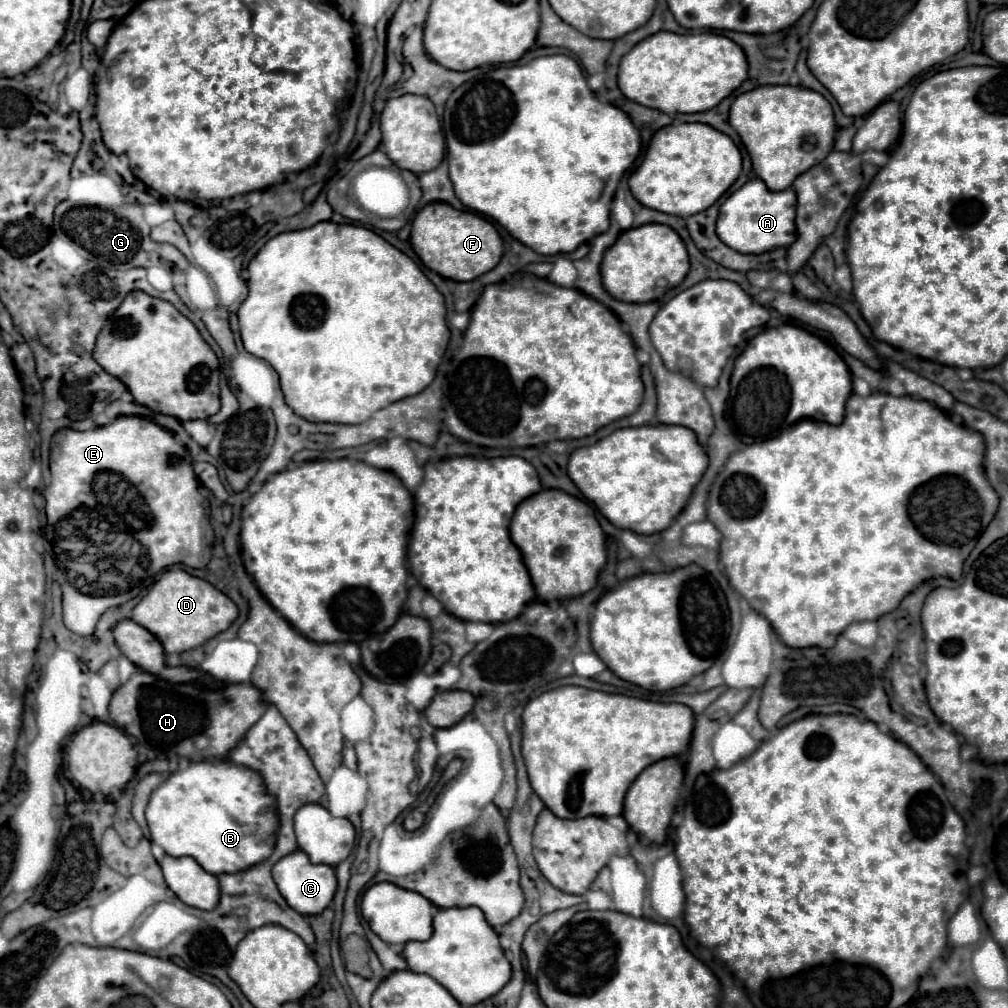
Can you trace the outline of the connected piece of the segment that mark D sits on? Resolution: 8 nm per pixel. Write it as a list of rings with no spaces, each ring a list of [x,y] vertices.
[[[169,569],[151,587],[151,591],[141,599],[141,603],[133,609],[131,619],[135,623],[143,625],[145,629],[149,629],[153,635],[157,635],[167,653],[183,653],[183,651],[189,651],[189,649],[195,649],[195,647],[203,645],[205,641],[209,641],[217,633],[225,631],[237,619],[237,605],[225,593],[221,593],[217,587],[213,587],[209,581],[193,577],[183,569]]]

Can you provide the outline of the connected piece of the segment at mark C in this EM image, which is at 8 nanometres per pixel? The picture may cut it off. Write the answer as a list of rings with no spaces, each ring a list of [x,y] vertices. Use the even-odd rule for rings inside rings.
[[[297,849],[295,853],[289,853],[287,857],[283,857],[281,861],[275,863],[273,879],[275,879],[281,895],[289,903],[289,907],[293,907],[295,911],[299,911],[303,915],[317,915],[317,913],[325,911],[325,907],[331,903],[331,899],[337,891],[335,869],[331,865],[311,863],[307,853],[303,853],[301,849]]]

